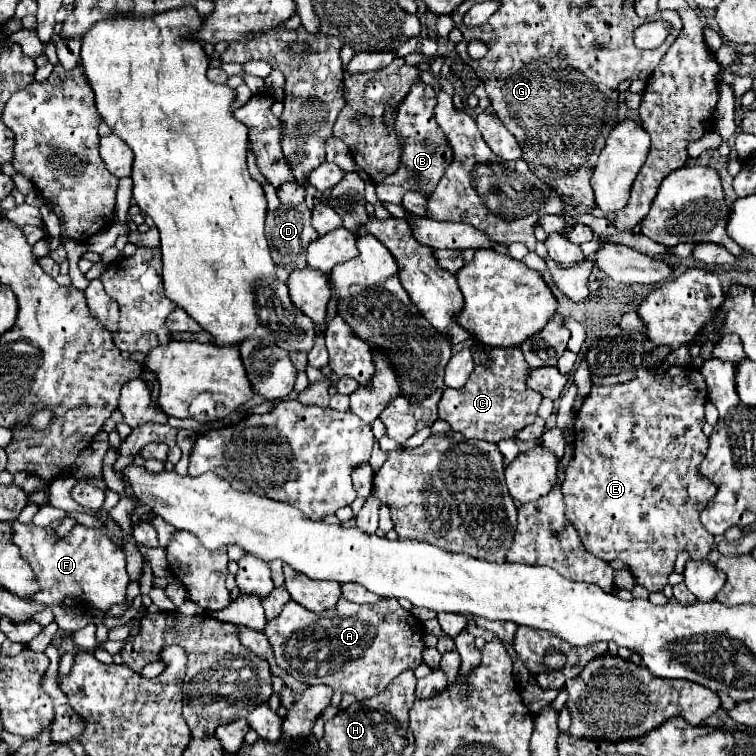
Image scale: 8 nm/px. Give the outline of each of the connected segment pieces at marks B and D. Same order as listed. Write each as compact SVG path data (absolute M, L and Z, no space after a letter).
M418 81L418 85L410 89L410 95L402 99L402 105L398 105L396 133L398 141L402 141L402 165L398 167L398 173L392 173L380 185L376 185L376 195L380 201L402 203L404 193L408 193L410 189L422 193L424 197L430 197L440 177L446 173L450 159L454 159L448 137L434 121L434 105L436 105L436 93L430 85L422 81Z
M302 203L280 205L276 211L268 211L266 237L274 265L294 271L308 267L306 247L320 235L310 223L310 209Z

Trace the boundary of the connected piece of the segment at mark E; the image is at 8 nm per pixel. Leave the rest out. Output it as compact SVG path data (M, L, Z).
M662 363L650 369L640 365L632 373L634 379L628 383L592 387L584 399L584 409L578 409L574 459L564 479L564 503L566 517L578 529L586 551L608 563L614 559L624 561L636 583L654 593L666 587L680 551L688 551L692 559L708 557L714 537L700 525L698 513L710 503L718 487L698 473L698 465L704 461L708 449L708 437L702 433L708 389L700 369Z

